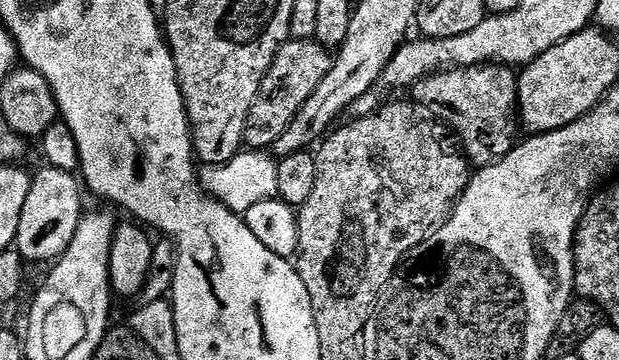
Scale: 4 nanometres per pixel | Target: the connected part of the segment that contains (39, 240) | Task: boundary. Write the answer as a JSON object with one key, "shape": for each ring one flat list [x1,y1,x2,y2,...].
{"shape":[[42,166,38,173,33,173,16,241,16,250,23,261,54,262,70,249,70,244,76,238,78,228,84,219,82,192,84,193,83,185,73,172]]}

